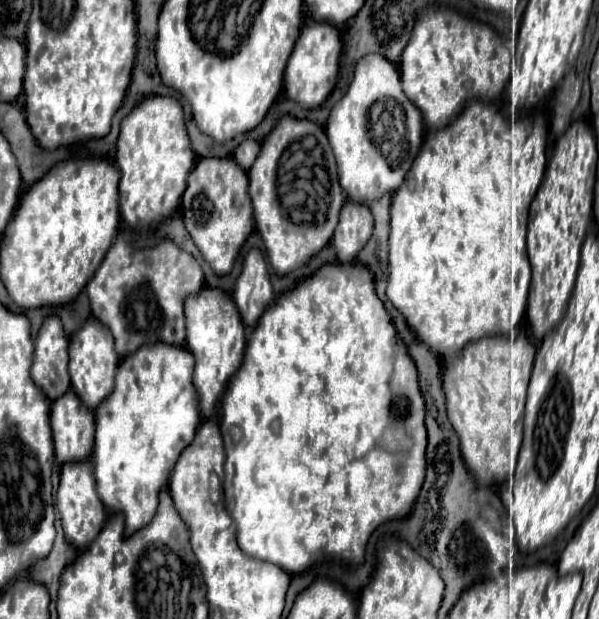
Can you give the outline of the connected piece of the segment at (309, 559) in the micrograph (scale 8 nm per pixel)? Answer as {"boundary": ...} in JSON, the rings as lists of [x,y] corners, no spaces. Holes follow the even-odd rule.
{"boundary":[[[325,263],[319,267],[315,275],[303,279],[291,291],[281,293],[261,315],[257,325],[251,331],[247,341],[245,359],[239,371],[229,381],[229,387],[221,399],[221,435],[225,439],[225,499],[231,519],[237,525],[237,543],[249,555],[261,561],[275,563],[289,573],[301,573],[311,567],[323,555],[335,555],[351,563],[361,563],[365,555],[365,545],[369,535],[385,521],[395,517],[405,517],[411,513],[417,493],[421,491],[425,479],[425,445],[427,445],[427,431],[425,431],[425,401],[419,393],[419,375],[415,361],[409,355],[407,345],[399,337],[383,301],[375,293],[375,277],[371,269],[365,265],[337,265]],[[241,427],[243,441],[233,443],[229,439],[229,429]]]}

